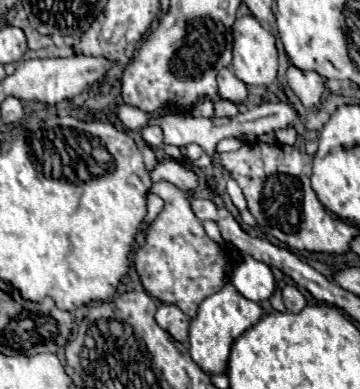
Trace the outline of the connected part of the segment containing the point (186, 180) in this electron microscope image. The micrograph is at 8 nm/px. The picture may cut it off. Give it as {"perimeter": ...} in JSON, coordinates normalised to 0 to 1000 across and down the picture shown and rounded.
{"perimeter":[[[489,409],[439,414],[433,429],[417,440],[417,455],[428,470],[467,465],[467,470],[489,476],[494,486],[528,486],[533,491],[550,481],[550,450],[539,445],[539,434],[511,424],[506,414],[489,414]]]}

